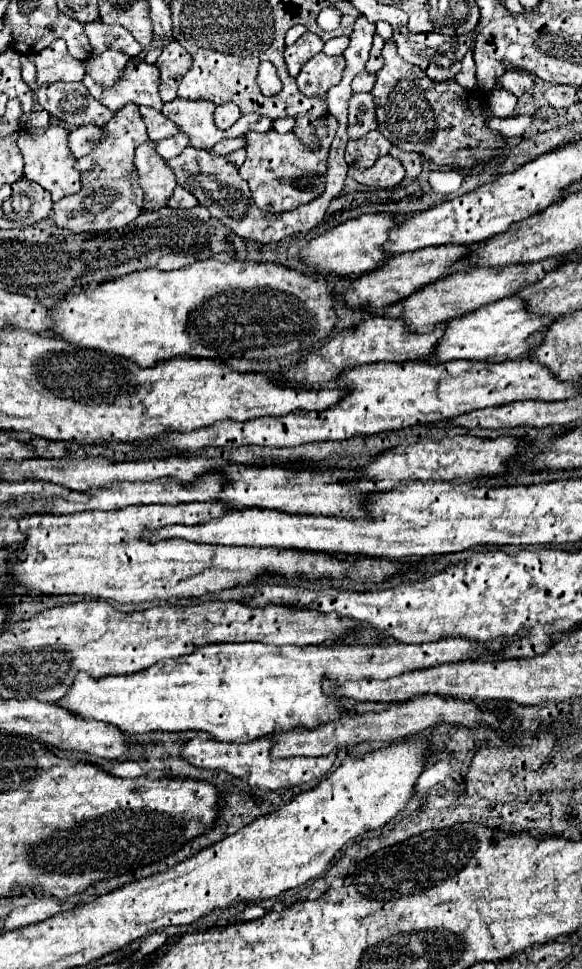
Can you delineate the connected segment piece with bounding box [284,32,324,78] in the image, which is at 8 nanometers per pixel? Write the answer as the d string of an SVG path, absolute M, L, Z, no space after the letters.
M306 32L296 44L288 46L286 52L284 52L284 60L286 60L286 66L288 66L288 72L290 76L298 76L300 68L318 52L322 52L324 48L324 42L312 34L312 32Z

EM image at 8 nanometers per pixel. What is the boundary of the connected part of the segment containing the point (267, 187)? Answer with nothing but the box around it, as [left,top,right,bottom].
[240,114,338,214]

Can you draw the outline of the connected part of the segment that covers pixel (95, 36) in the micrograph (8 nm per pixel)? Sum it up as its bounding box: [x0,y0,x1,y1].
[84,20,142,56]

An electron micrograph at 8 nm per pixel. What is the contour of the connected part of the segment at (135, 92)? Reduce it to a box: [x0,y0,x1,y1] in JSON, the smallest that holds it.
[82,58,164,110]

